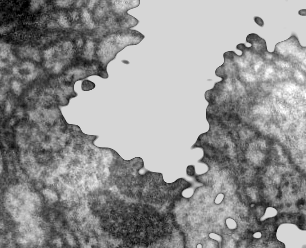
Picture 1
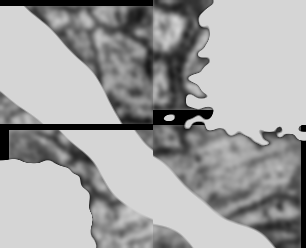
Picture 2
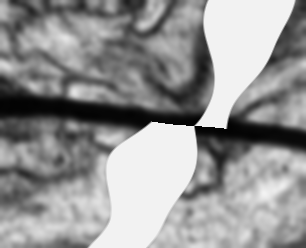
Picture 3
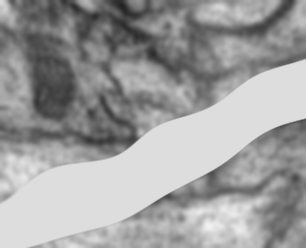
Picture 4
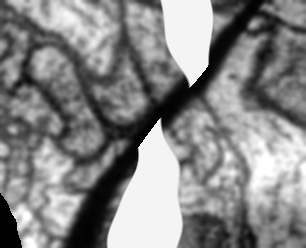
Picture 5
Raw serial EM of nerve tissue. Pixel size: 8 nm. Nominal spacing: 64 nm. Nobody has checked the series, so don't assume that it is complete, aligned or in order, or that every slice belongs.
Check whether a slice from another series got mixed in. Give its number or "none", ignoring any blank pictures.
1

